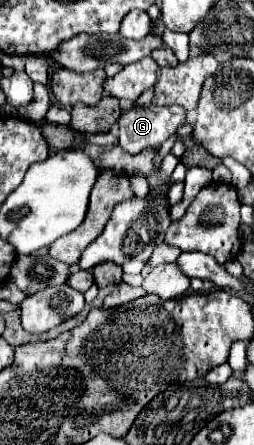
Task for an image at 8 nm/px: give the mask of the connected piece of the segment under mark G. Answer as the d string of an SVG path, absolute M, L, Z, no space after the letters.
M137 105L123 109L119 125L119 147L135 155L145 147L159 147L181 125L187 123L187 113L181 105Z

